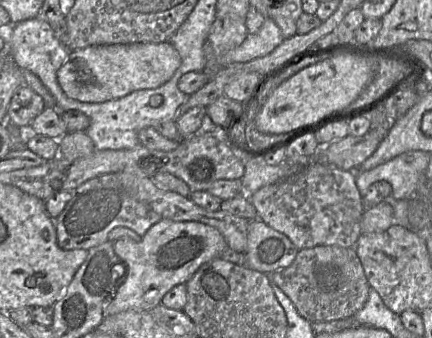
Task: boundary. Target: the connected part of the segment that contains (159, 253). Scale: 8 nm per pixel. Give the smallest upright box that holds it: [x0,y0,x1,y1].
[104,219,227,318]

